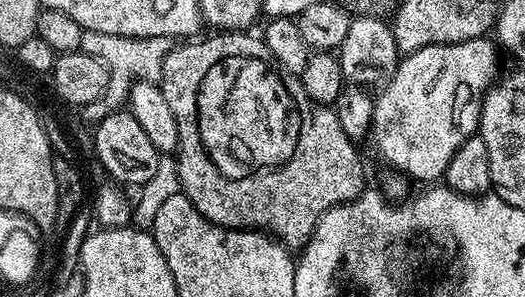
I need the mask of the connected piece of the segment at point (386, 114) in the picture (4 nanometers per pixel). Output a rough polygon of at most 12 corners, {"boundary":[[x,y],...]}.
{"boundary":[[489,37],[420,48],[374,98],[387,167],[433,183],[479,133]]}

